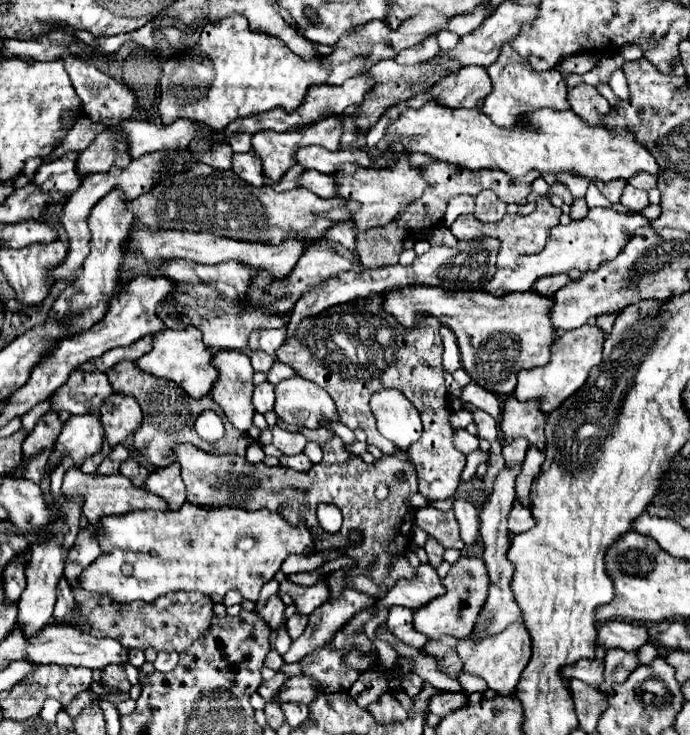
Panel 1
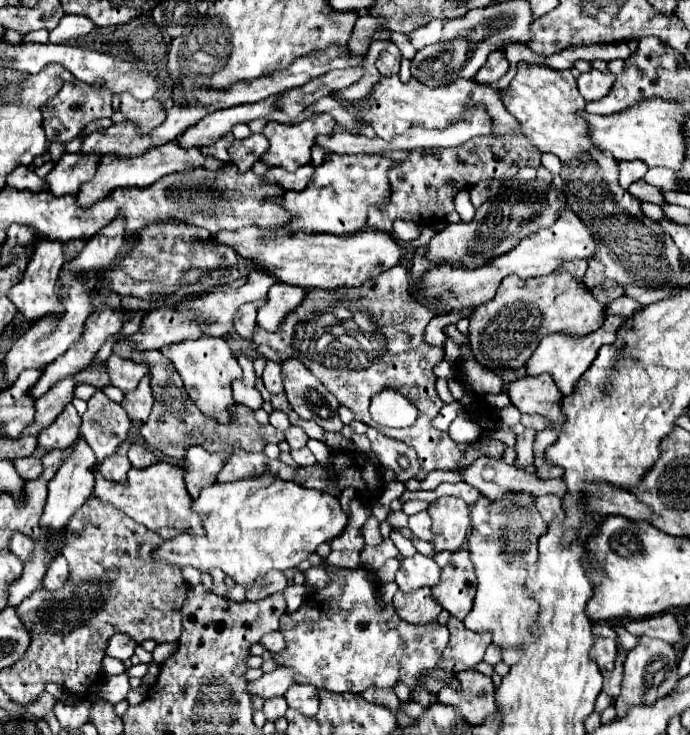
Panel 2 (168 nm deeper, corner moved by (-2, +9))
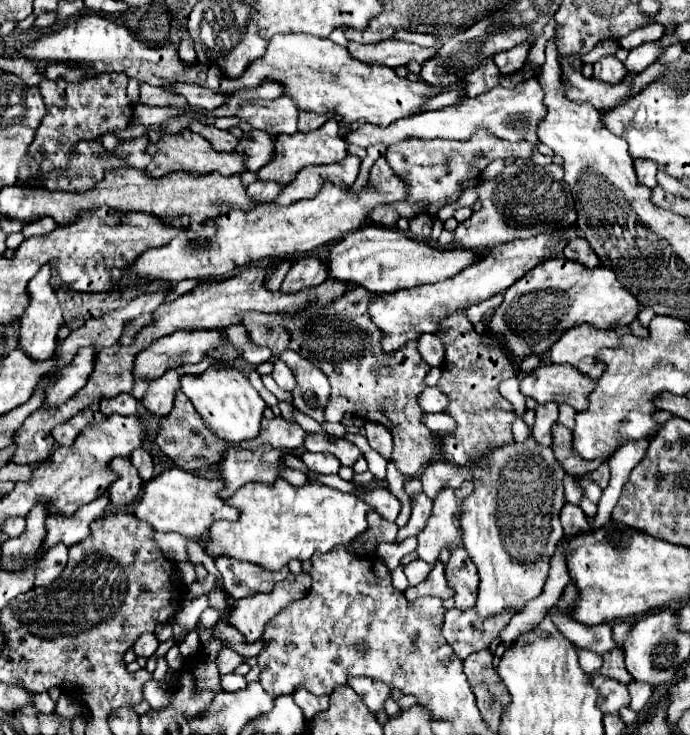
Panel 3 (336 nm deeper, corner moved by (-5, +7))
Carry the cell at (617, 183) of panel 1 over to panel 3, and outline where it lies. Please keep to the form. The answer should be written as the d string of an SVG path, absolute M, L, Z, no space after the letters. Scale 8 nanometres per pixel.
M634 160L634 166L636 166L636 174L638 174L638 182L648 186L648 188L654 188L656 186L656 164L652 160Z

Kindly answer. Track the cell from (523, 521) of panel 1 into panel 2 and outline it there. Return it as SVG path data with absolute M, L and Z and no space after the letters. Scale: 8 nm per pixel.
M547 494L547 496L535 498L535 506L537 506L537 512L541 514L541 518L545 518L545 522L551 522L555 516L563 518L561 498L555 496L555 494Z

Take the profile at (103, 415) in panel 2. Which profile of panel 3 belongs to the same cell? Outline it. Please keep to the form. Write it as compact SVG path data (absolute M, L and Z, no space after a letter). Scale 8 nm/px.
M120 394L112 400L100 400L102 414L138 414L138 400L132 394Z

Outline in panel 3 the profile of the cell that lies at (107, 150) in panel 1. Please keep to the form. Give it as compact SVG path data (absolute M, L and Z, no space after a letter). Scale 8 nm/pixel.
M140 84L140 100L148 106L164 106L164 104L172 104L182 108L186 104L186 98L176 94L176 92L168 92L164 88L156 88L150 84Z

